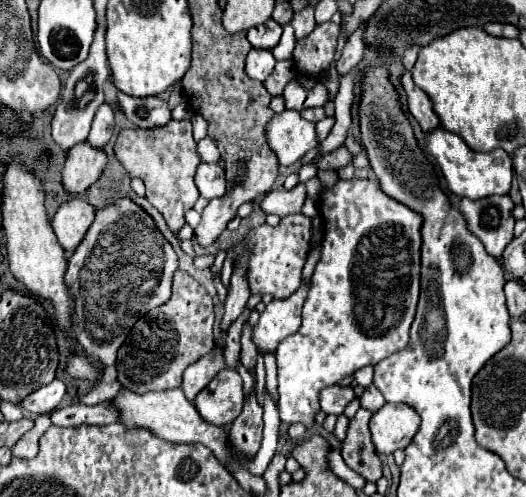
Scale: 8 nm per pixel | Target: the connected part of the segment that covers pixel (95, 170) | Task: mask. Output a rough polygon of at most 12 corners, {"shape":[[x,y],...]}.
{"shape":[[78,143],[66,155],[62,185],[84,193],[104,171],[106,153]]}

